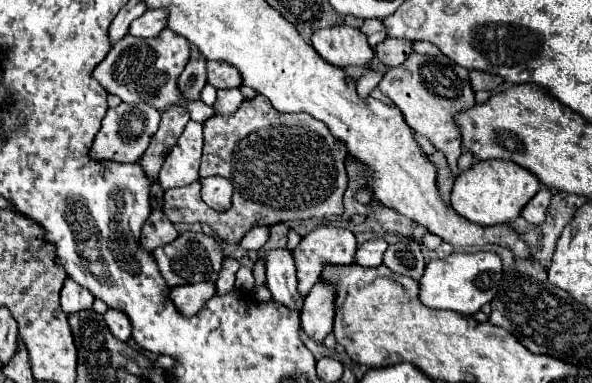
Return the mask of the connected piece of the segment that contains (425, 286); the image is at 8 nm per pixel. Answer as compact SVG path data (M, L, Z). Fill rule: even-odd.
M492 251L478 253L452 253L444 259L430 261L426 265L420 283L420 301L430 309L452 309L464 315L474 315L484 303L490 303L504 277L502 259Z

